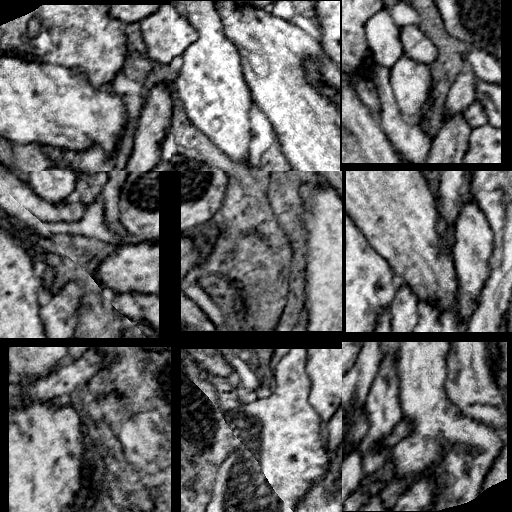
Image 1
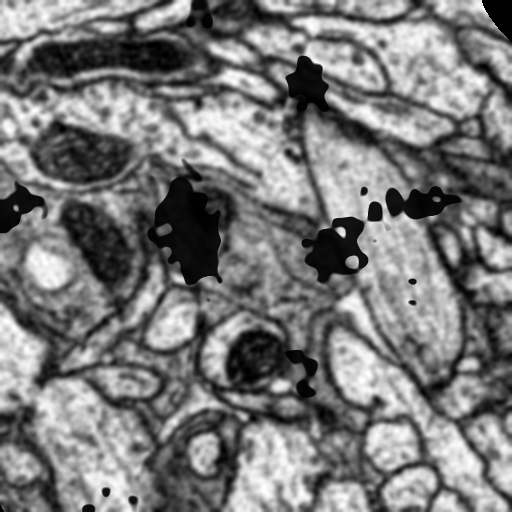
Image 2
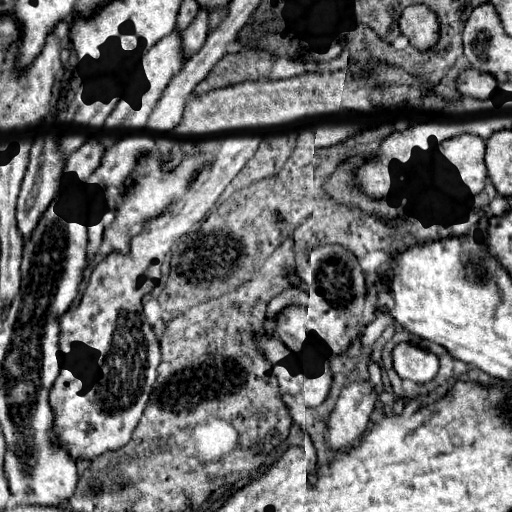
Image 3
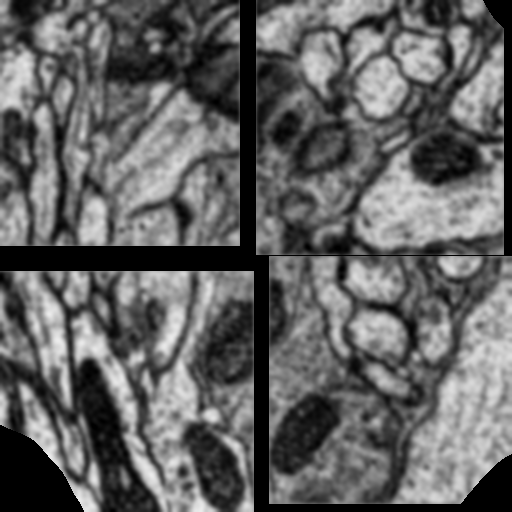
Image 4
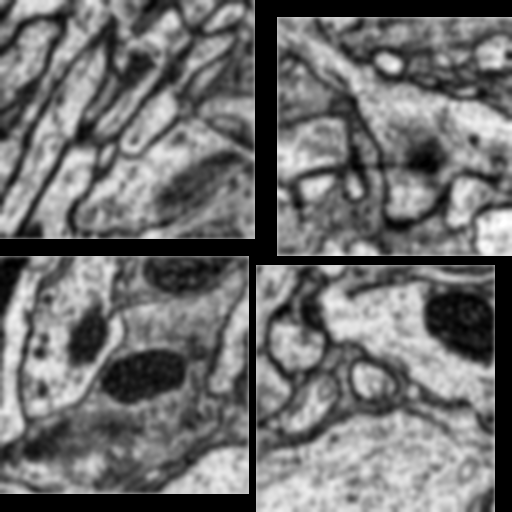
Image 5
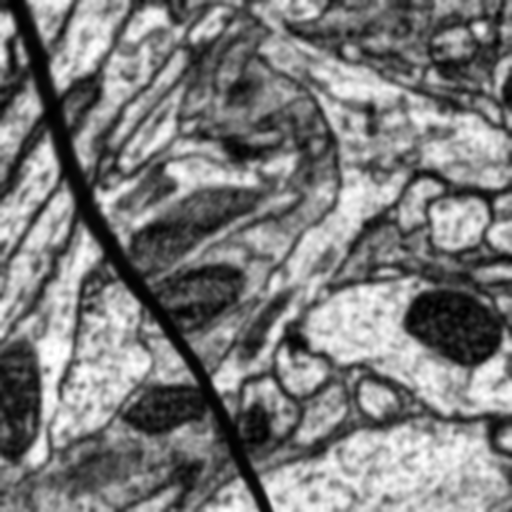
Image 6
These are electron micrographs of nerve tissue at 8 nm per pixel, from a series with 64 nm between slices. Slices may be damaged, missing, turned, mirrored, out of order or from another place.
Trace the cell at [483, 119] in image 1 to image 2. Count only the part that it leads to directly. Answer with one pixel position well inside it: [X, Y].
[472, 127]

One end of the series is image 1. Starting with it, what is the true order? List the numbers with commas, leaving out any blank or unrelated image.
1, 2, 3, 4, 5, 6

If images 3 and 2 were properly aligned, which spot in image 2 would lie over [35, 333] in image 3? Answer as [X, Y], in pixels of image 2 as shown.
[94, 62]

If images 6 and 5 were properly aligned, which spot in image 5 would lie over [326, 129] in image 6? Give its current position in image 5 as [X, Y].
[368, 141]

